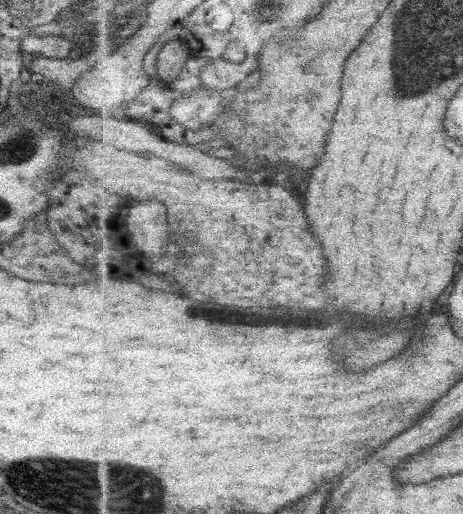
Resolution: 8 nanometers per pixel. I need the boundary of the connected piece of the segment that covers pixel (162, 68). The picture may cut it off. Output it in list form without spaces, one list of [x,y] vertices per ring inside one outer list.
[[[181,35],[173,40],[167,40],[156,57],[156,71],[163,83],[176,81],[193,51]]]

